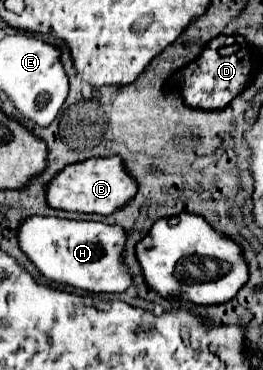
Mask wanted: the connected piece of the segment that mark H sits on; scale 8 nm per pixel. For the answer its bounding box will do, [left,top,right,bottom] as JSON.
[19,217,133,293]

